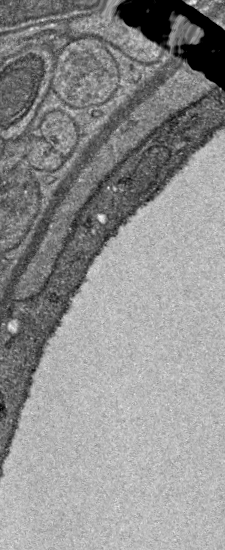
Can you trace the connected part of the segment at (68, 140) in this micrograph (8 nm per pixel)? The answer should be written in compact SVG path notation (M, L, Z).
M60 110L51 111L44 116L38 133L64 157L73 150L78 138L74 121Z

